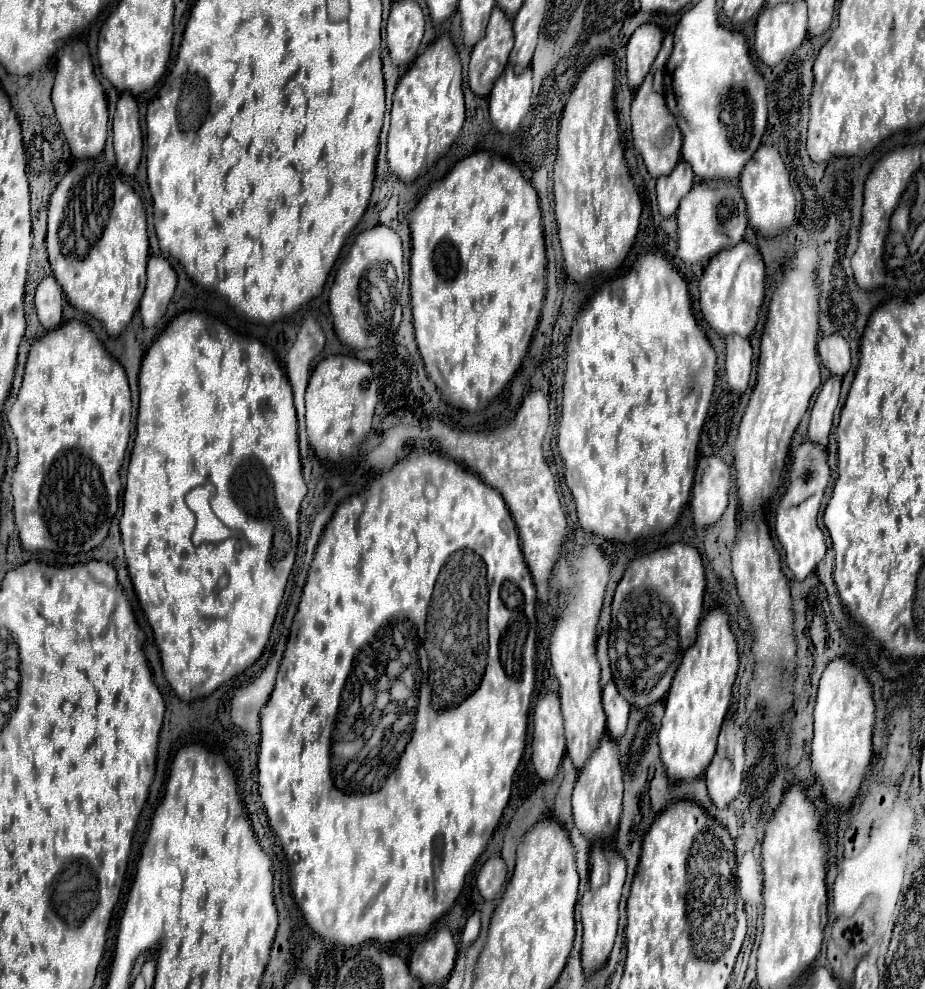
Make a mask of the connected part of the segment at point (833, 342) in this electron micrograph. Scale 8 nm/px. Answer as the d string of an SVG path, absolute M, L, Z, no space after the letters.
M824 336L818 342L818 354L822 364L836 376L844 376L850 370L850 346L842 336Z

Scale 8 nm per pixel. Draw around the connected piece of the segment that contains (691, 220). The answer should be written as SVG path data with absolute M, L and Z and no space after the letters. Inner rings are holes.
M698 182L688 196L680 202L676 212L678 220L678 256L686 264L704 264L716 252L732 248L742 242L748 228L746 204L740 194L738 182Z

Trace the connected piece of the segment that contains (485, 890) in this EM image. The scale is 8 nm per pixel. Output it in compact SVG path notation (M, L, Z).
M494 856L484 862L484 866L478 872L478 890L484 900L496 898L496 894L502 890L506 874L508 874L508 868L500 856Z

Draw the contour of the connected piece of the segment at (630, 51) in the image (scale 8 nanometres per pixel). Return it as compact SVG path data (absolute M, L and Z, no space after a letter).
M644 24L636 28L632 38L628 40L626 46L626 78L628 78L628 88L634 92L646 78L646 74L652 68L652 62L660 50L662 44L662 30L654 24Z

